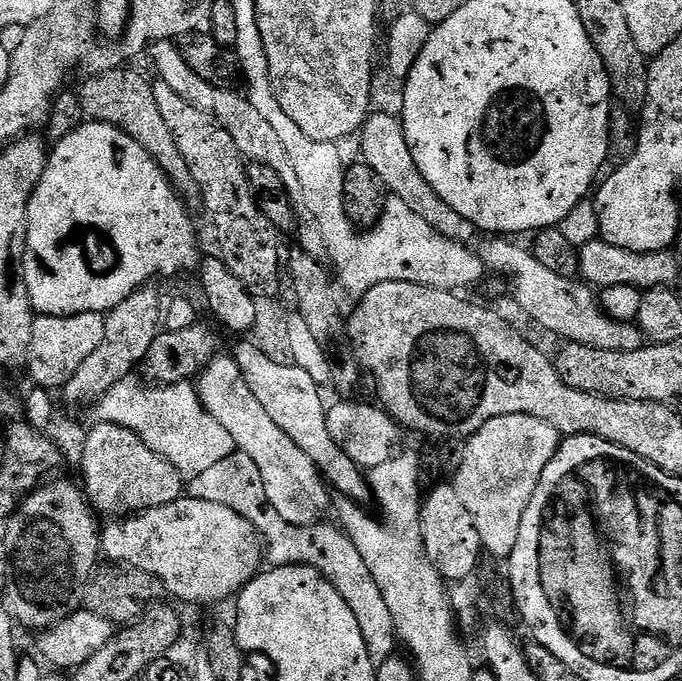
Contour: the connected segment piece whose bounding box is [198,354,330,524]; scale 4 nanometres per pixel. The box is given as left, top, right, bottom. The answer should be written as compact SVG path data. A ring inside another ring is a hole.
M217 354L205 366L198 377L198 391L202 406L234 438L237 449L246 453L254 466L258 466L270 506L274 506L274 510L278 510L278 514L291 524L323 521L327 517L324 515L328 512L330 497L324 477L314 462L306 458L304 451L271 420L270 414L266 414L250 386L246 386L246 378L242 378L242 370L238 370L238 362L234 362L231 354Z

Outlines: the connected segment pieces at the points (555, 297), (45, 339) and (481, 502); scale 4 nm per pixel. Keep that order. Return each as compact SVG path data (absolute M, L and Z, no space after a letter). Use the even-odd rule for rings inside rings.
M484 238L478 245L480 261L489 273L505 272L512 283L510 295L525 311L525 316L536 319L541 326L558 334L564 342L594 346L594 350L614 350L618 354L634 354L645 347L646 337L639 324L618 322L610 318L600 305L600 297L589 285L579 279L554 274L532 256L527 247L519 248L508 238Z
M99 312L74 314L73 316L42 316L37 315L34 331L30 334L30 350L26 373L37 388L49 390L63 389L74 374L78 366L93 354L102 343L102 336L106 331L105 317Z
M499 416L473 436L467 437L465 454L459 457L460 469L456 472L454 486L458 490L458 498L470 510L474 518L474 526L478 526L478 538L481 549L492 556L507 558L511 556L514 546L518 542L518 530L522 526L522 514L526 514L526 506L530 506L530 498L534 498L534 490L542 478L542 470L554 458L560 449L562 434L550 422L539 420L533 416Z

